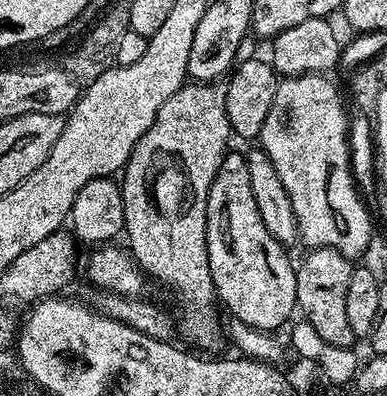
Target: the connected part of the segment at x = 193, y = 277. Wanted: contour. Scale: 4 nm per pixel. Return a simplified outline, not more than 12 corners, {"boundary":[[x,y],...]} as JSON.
{"boundary":[[184,82],[121,172],[129,254],[178,330],[225,339],[207,194],[223,85]]}

